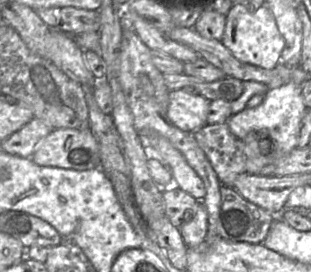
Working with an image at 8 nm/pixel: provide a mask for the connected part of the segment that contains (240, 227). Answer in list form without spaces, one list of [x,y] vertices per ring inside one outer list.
[[[221,185],[218,237],[236,242],[263,243],[277,216],[248,201],[234,188]]]

